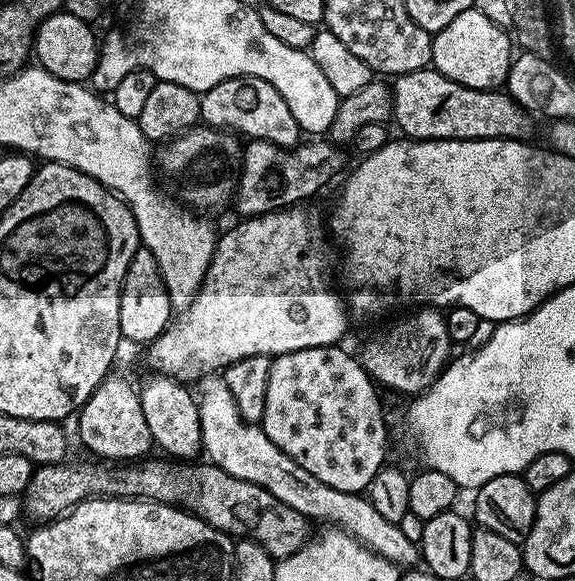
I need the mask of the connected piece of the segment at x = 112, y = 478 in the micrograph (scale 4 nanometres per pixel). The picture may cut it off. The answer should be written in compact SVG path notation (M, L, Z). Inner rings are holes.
M68 461L66 463L54 463L48 467L36 466L35 475L29 481L27 490L21 499L22 510L25 512L26 518L28 515L31 519L39 519L35 521L50 521L58 519L60 515L66 515L72 507L76 507L83 500L96 497L140 498L144 501L169 503L190 511L192 515L199 516L209 525L213 525L213 529L223 531L226 535L257 541L277 561L285 557L293 557L293 553L297 553L303 548L312 534L312 524L307 516L297 513L297 509L289 509L289 505L285 505L285 501L277 501L277 497L273 497L273 493L261 489L261 485L253 485L249 481L233 477L210 462L203 461L200 467L195 468L187 465L184 466L187 467L185 469L179 468L182 467L179 465L169 464L175 466L171 467L165 463L147 462L151 461L129 465L126 466L129 468L121 471L111 468L114 466L100 465L98 462L95 464Z

